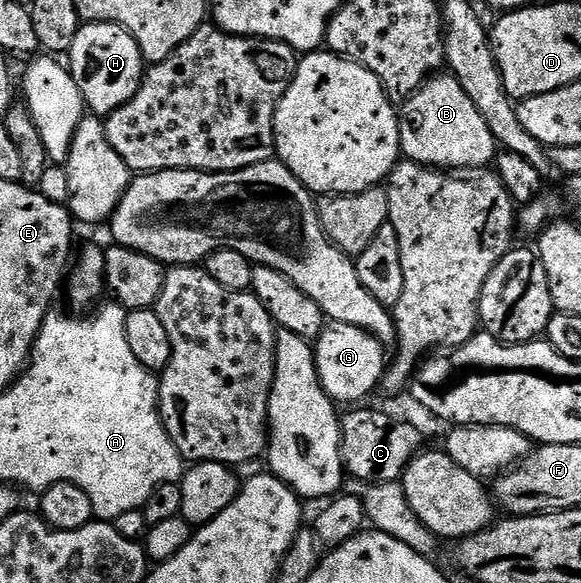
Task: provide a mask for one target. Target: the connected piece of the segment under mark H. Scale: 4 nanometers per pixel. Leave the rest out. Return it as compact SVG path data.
M82 23L79 34L75 34L75 42L71 42L71 50L67 54L69 73L75 78L75 86L85 99L86 109L94 116L102 118L110 116L119 106L131 102L141 89L143 61L141 51L118 24L86 24Z

